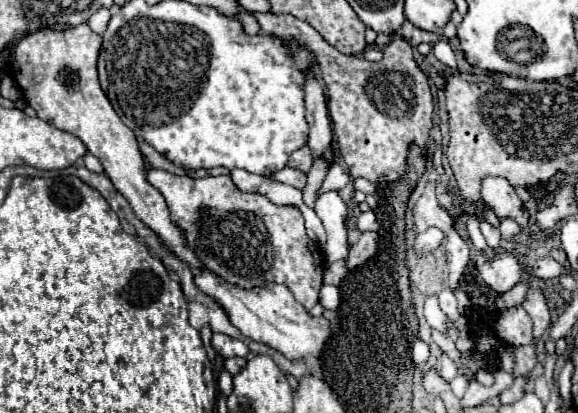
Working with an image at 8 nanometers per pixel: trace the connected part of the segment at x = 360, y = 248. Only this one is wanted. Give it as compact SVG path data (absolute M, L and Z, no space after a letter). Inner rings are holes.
M362 232L358 242L354 242L354 246L350 248L350 256L346 260L346 268L352 270L352 268L364 264L376 252L378 252L378 232Z

